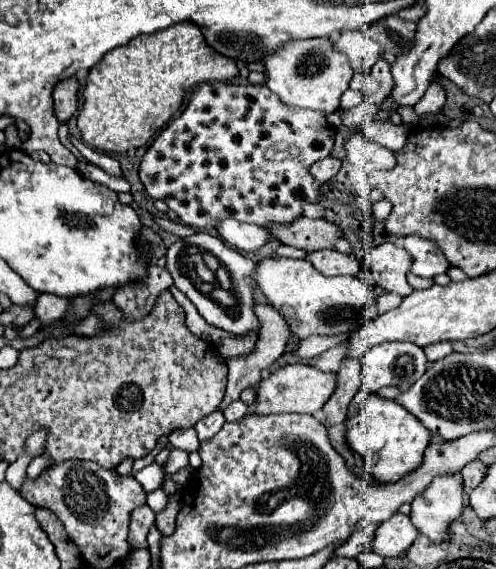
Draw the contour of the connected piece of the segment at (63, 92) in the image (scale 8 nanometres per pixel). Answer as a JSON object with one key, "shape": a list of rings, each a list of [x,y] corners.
{"shape":[[[75,76],[61,80],[57,88],[53,90],[53,102],[55,102],[55,116],[59,122],[67,122],[75,110],[77,110],[77,92],[79,92],[79,82]]]}

